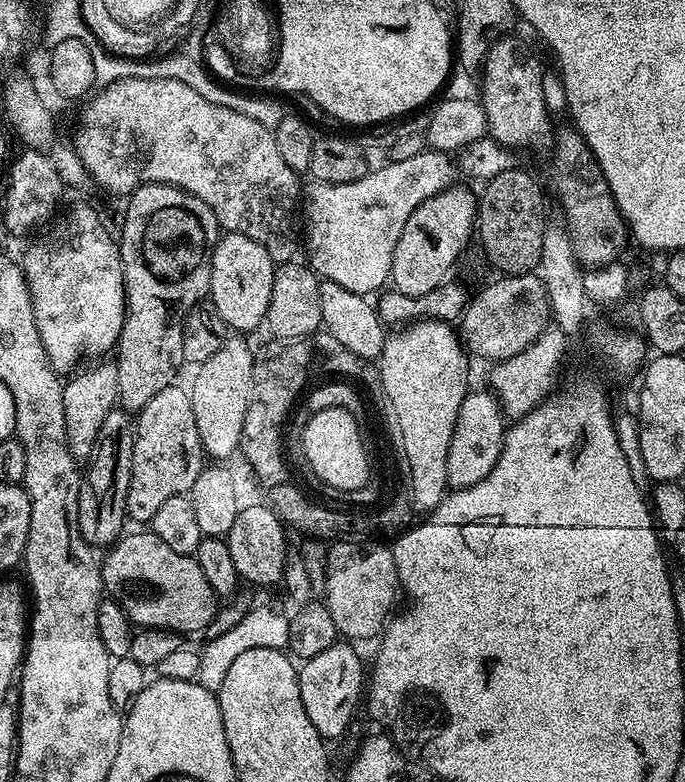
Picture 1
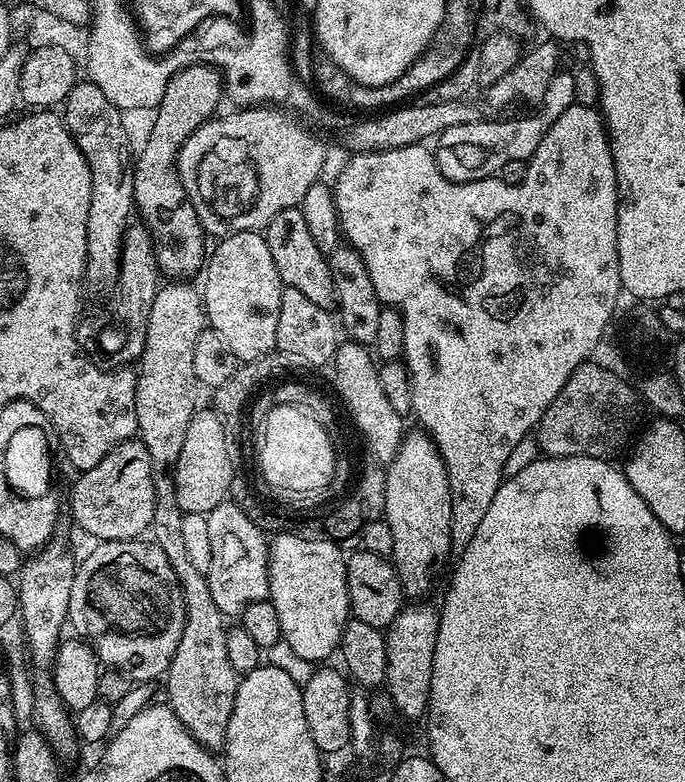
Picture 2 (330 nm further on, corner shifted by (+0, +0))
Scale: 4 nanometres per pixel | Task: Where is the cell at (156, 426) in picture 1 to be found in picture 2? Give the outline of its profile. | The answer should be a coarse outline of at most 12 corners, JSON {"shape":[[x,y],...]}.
{"shape":[[111,448],[72,488],[72,516],[97,541],[152,526],[151,458]]}

